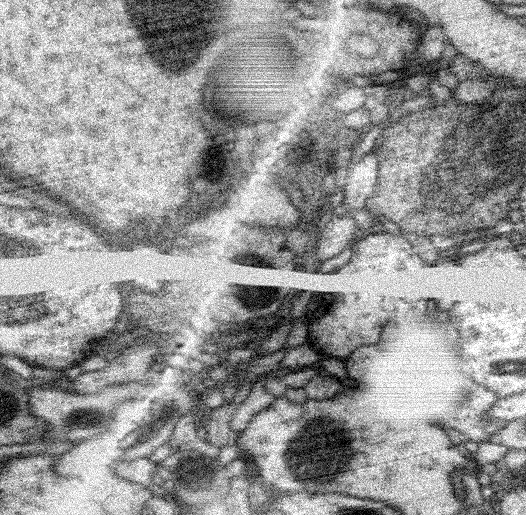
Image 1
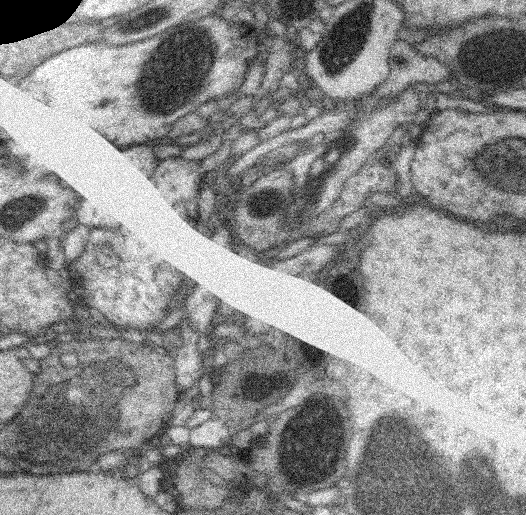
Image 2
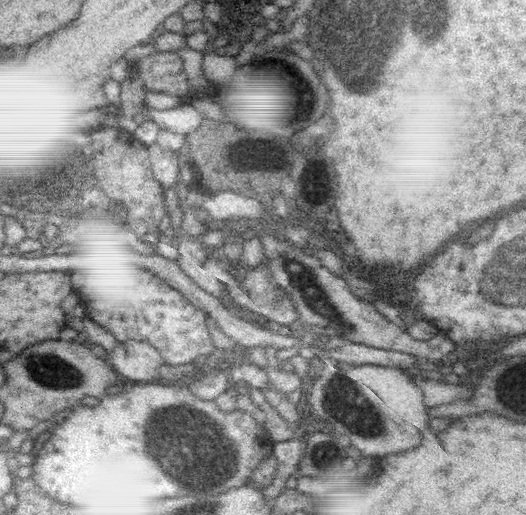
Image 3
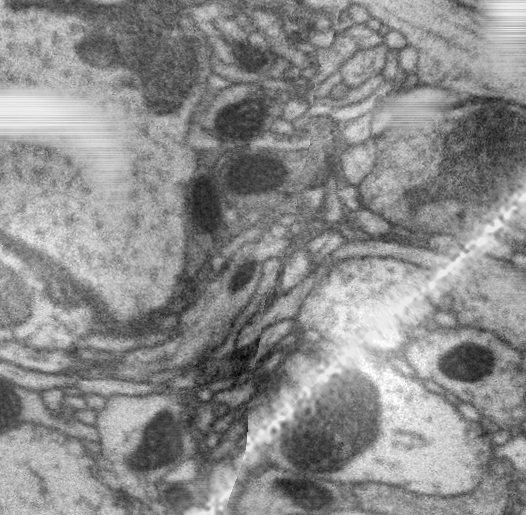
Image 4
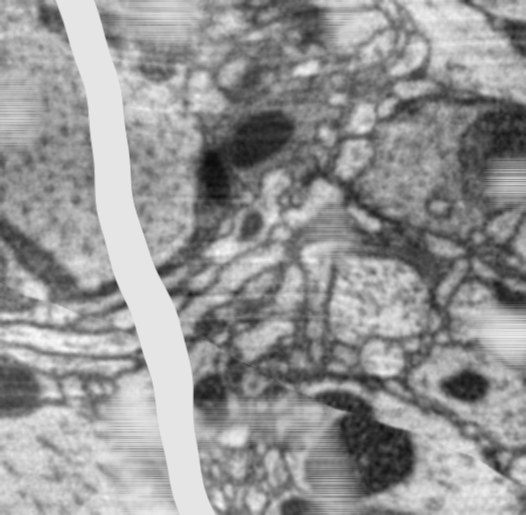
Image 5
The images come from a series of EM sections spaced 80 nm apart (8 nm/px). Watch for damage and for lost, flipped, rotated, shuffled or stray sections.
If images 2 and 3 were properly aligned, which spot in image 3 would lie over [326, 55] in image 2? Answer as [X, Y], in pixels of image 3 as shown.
[337, 404]

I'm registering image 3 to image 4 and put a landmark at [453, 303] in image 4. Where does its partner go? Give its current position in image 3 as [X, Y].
[63, 316]

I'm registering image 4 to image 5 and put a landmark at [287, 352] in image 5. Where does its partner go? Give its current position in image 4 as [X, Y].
[280, 359]

